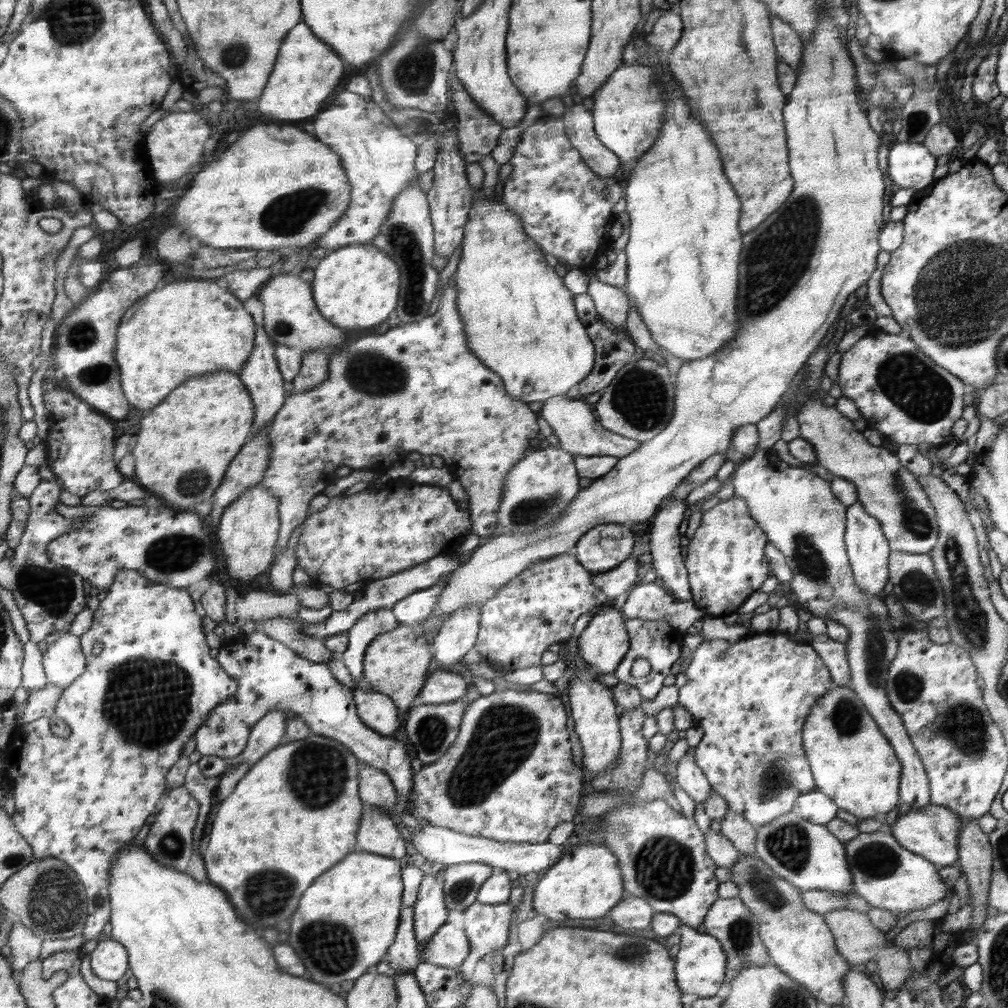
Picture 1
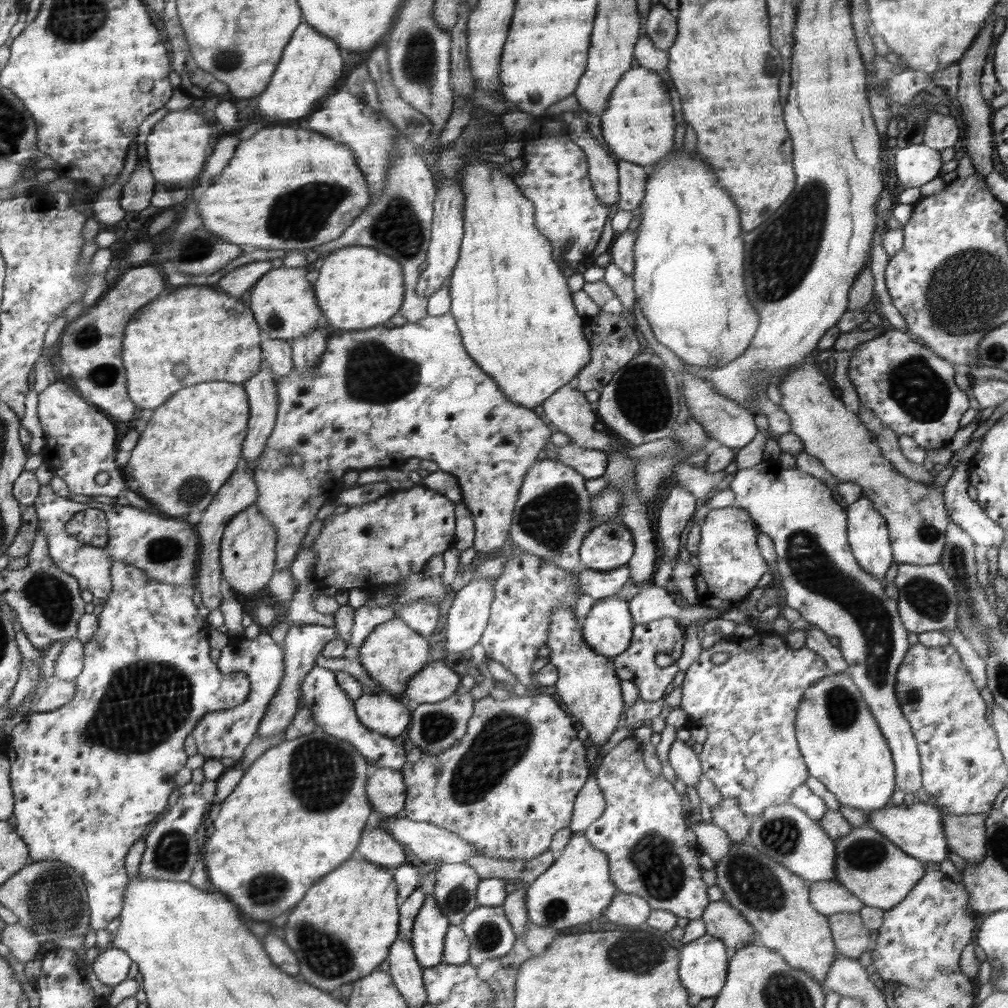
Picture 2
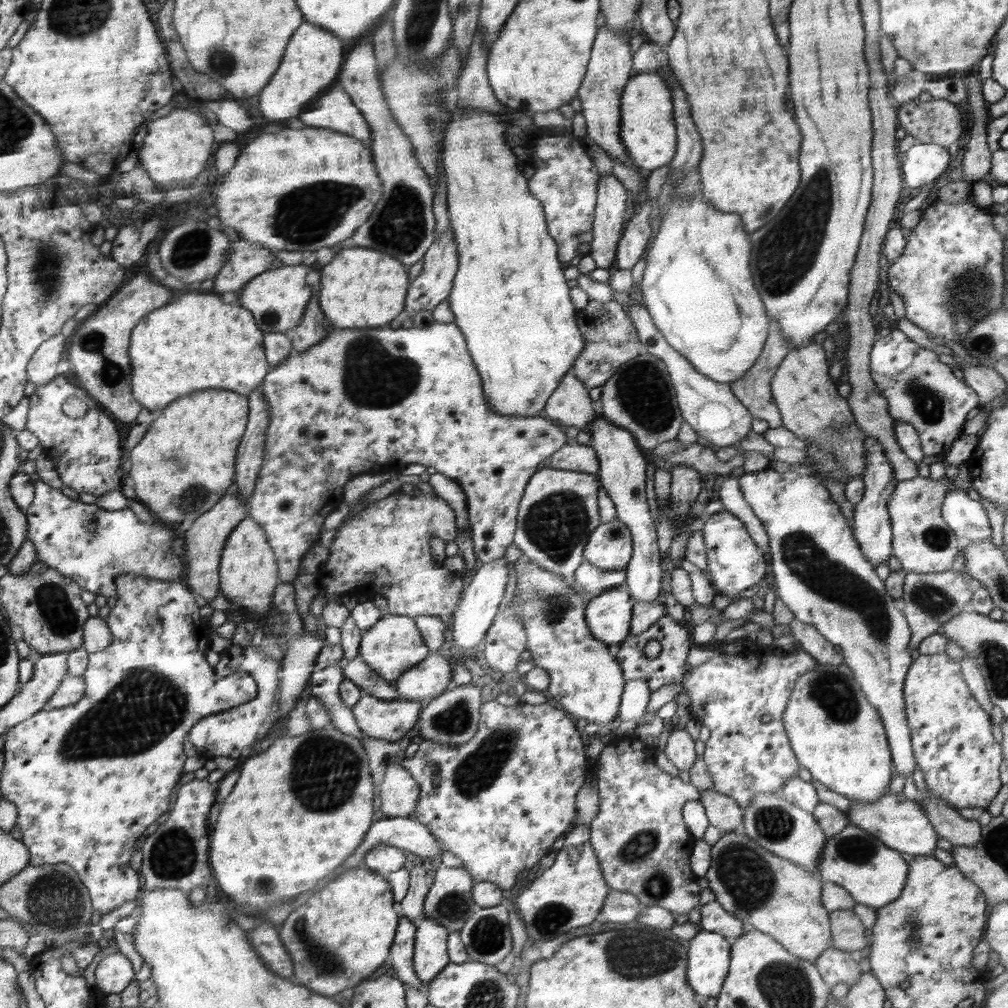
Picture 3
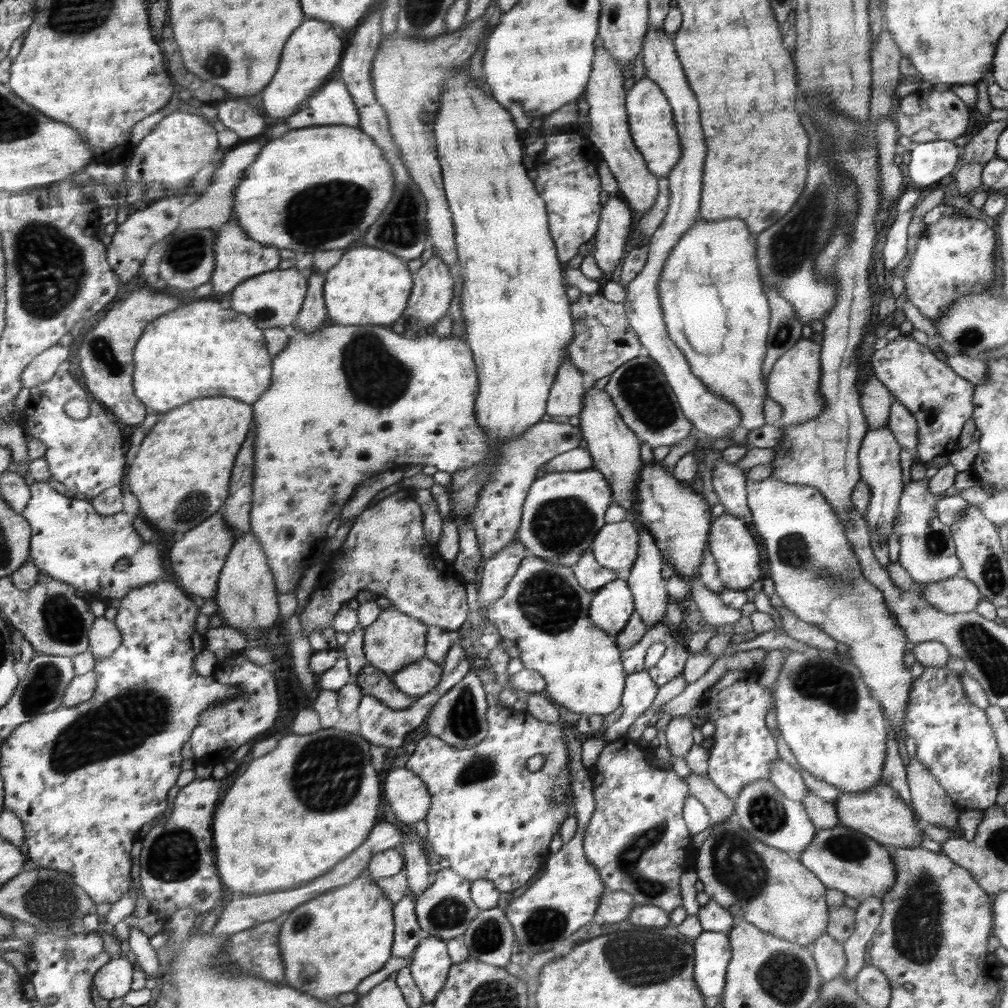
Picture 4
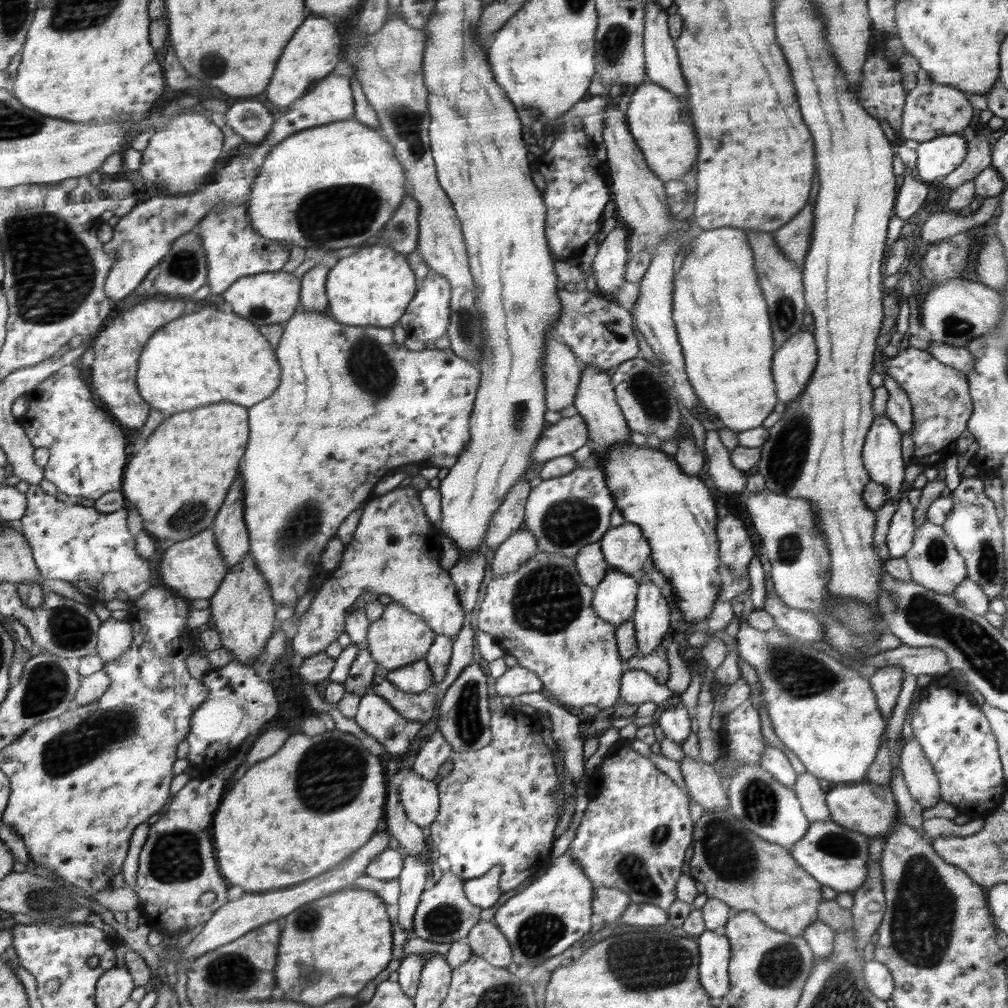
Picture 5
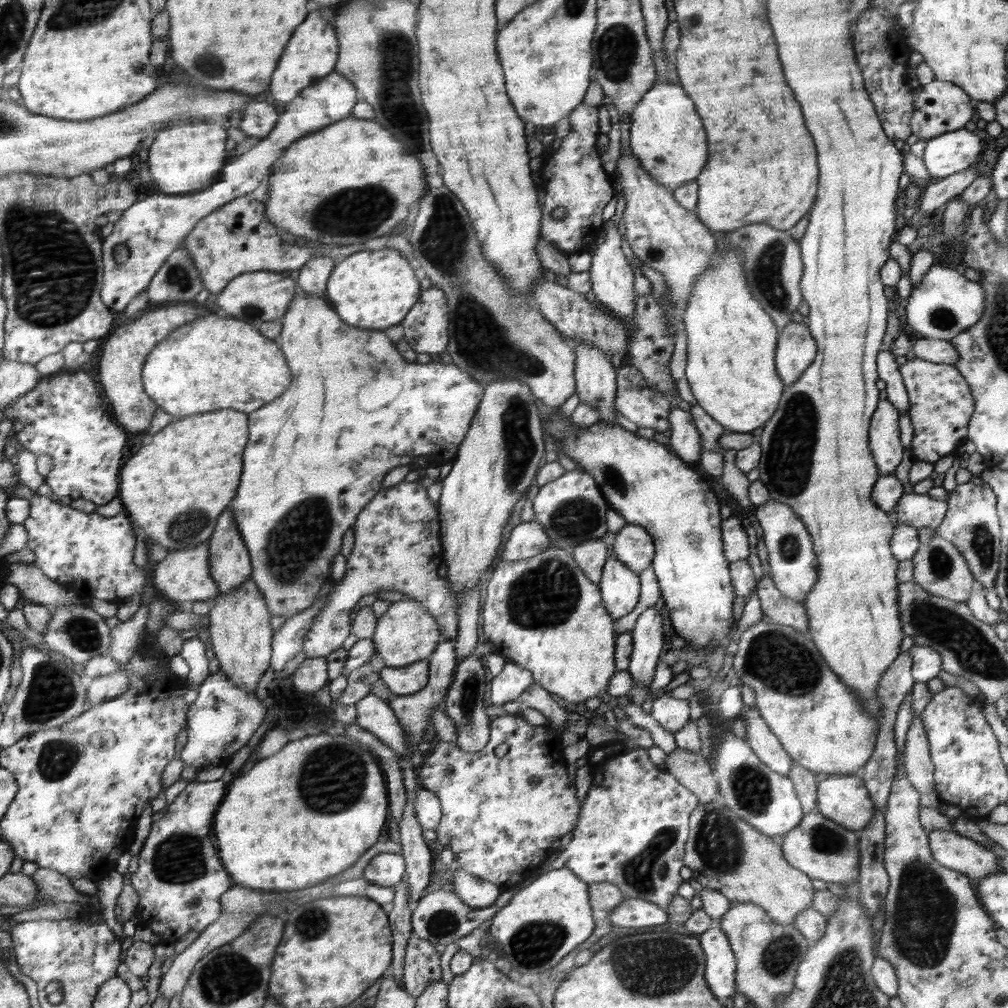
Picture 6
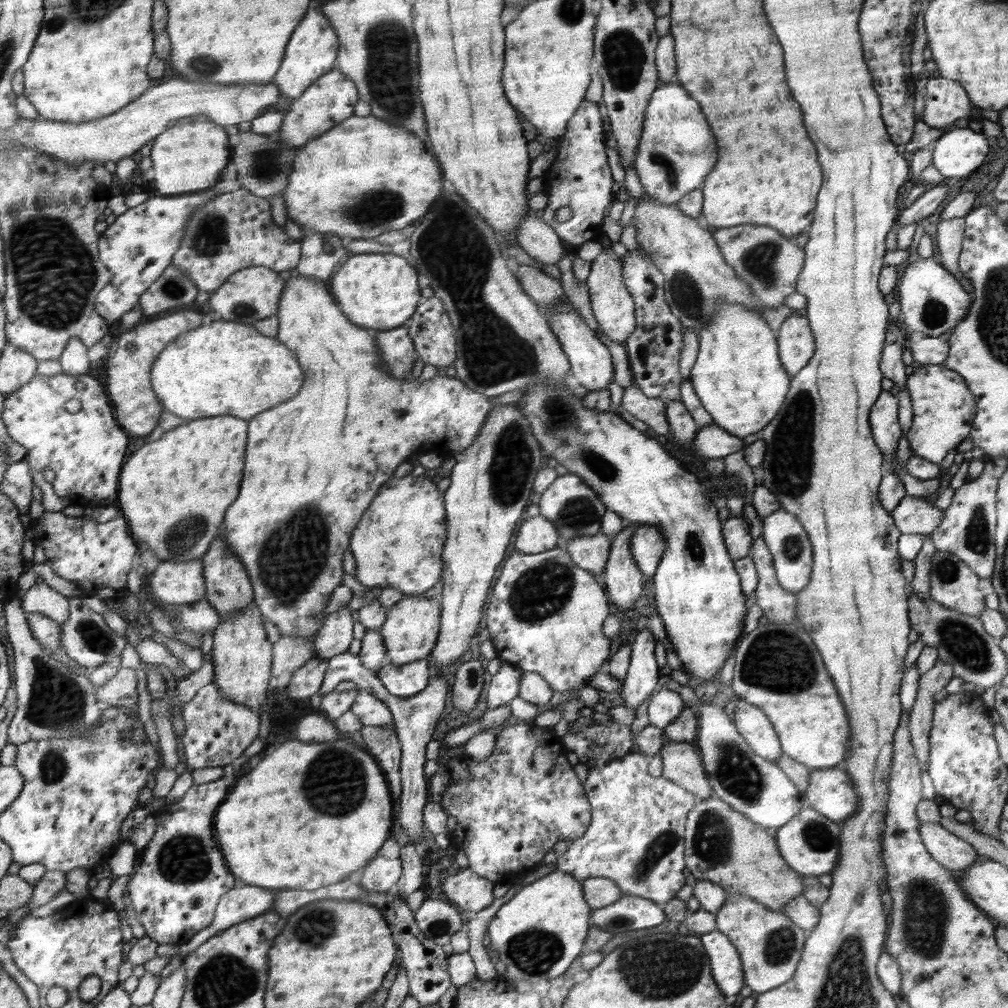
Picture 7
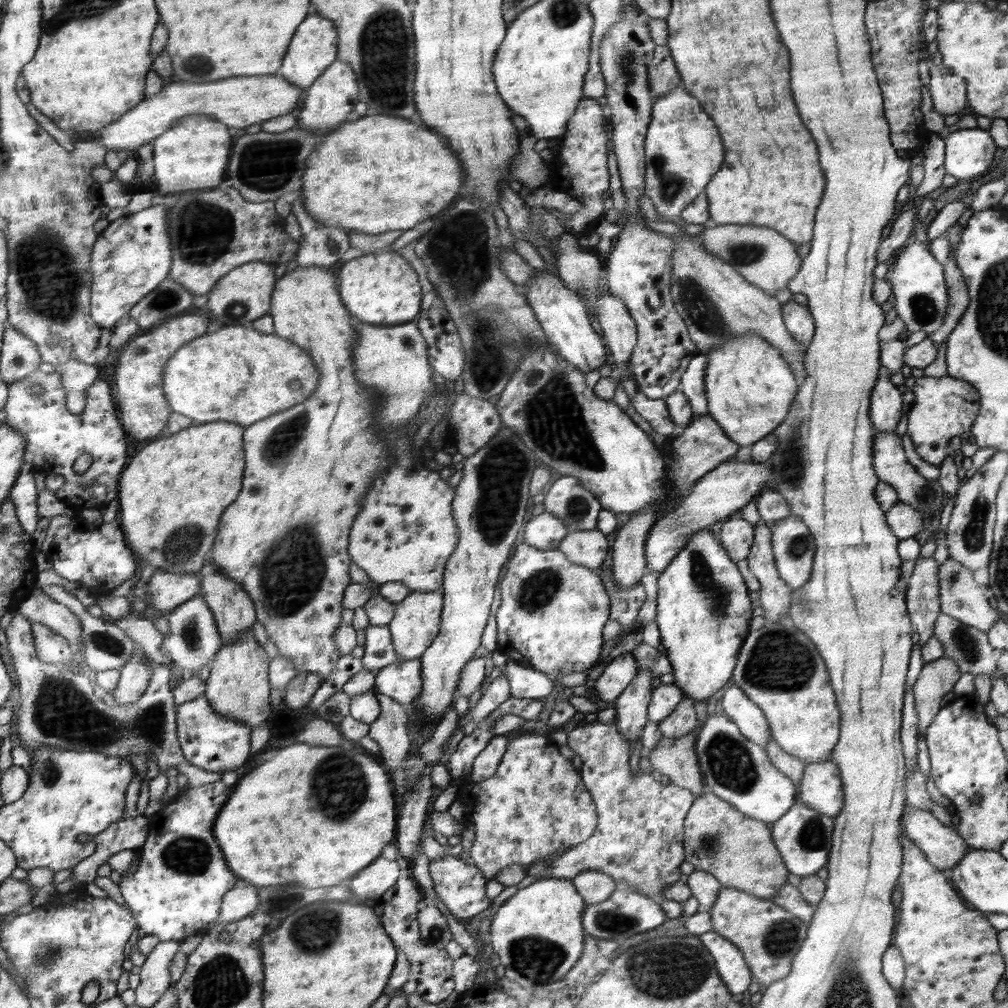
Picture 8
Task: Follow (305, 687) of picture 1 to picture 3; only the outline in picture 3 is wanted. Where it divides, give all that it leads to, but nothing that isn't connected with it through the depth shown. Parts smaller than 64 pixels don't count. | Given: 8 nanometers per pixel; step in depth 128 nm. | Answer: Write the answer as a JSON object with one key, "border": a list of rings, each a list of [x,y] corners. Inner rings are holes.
{"border":[[[232,645],[228,650],[221,653],[221,661],[217,666],[217,671],[223,677],[250,673],[257,682],[257,696],[252,701],[246,702],[245,705],[212,714],[193,728],[189,739],[196,746],[197,754],[206,762],[214,760],[215,755],[236,759],[242,756],[242,750],[248,748],[258,738],[258,730],[260,730],[262,722],[266,720],[272,704],[274,704],[274,694],[276,694],[276,686],[278,686],[278,661],[262,652],[260,645]],[[338,663],[313,671],[309,678],[310,694],[324,702],[330,714],[330,723],[336,730],[362,741],[365,734],[358,726],[357,719],[354,718],[353,709],[342,701],[340,688],[343,680],[345,680],[345,675]]]}

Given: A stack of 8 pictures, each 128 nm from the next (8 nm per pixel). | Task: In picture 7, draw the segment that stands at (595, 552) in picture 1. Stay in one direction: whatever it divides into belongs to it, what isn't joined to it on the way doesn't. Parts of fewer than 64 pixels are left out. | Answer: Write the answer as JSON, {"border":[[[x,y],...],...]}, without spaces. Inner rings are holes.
{"border":[[[649,525],[635,528],[630,538],[629,552],[633,556],[642,575],[652,576],[656,573],[658,564],[665,553],[666,540],[661,532]]]}

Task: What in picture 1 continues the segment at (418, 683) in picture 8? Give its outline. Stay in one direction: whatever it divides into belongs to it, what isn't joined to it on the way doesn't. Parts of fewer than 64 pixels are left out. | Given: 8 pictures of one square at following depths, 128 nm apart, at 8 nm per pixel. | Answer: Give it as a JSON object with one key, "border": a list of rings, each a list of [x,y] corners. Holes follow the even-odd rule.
{"border":[[[436,669],[434,674],[426,680],[417,698],[414,698],[414,706],[423,704],[445,704],[460,700],[468,692],[468,682],[458,673],[448,672],[445,669]]]}

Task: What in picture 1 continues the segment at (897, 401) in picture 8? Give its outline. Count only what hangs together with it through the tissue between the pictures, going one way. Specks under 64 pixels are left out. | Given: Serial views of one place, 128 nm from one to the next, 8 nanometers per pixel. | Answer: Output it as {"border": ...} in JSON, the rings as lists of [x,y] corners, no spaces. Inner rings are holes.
{"border":[[[856,503],[848,510],[848,529],[846,546],[849,550],[849,564],[858,588],[868,596],[878,596],[889,588],[889,558],[892,548],[884,536],[881,525],[876,518],[869,516],[864,508]]]}

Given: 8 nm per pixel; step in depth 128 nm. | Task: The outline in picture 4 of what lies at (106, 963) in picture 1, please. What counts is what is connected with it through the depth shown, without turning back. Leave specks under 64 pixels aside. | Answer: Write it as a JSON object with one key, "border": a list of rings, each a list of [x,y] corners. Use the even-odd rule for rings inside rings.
{"border":[[[132,955],[114,957],[98,971],[95,987],[100,996],[108,1001],[125,997],[133,989],[137,970],[138,966]]]}

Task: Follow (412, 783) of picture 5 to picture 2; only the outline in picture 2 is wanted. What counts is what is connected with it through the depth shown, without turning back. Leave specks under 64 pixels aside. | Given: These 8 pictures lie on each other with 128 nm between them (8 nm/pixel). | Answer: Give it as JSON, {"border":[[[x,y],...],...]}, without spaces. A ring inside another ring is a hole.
{"border":[[[380,768],[370,775],[366,794],[369,795],[374,810],[385,817],[395,818],[395,815],[405,808],[408,796],[405,776],[393,769]]]}

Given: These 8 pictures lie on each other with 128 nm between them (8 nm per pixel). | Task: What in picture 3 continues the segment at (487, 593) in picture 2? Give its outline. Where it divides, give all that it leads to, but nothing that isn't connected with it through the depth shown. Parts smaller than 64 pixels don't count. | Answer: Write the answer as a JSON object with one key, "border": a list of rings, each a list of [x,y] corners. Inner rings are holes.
{"border":[[[506,559],[484,563],[467,579],[465,592],[462,593],[462,601],[458,601],[458,608],[454,610],[454,617],[450,623],[454,633],[454,644],[458,648],[464,650],[472,648],[485,638],[506,591],[508,582],[507,563]]]}

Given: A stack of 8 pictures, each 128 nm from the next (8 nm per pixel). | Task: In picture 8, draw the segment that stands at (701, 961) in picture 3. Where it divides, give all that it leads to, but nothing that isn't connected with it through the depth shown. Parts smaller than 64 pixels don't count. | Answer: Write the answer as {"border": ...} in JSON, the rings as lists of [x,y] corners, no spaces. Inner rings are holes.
{"border":[[[714,929],[699,935],[699,938],[713,956],[718,974],[726,978],[726,986],[730,986],[730,992],[738,996],[746,992],[753,981],[752,972],[738,946]]]}

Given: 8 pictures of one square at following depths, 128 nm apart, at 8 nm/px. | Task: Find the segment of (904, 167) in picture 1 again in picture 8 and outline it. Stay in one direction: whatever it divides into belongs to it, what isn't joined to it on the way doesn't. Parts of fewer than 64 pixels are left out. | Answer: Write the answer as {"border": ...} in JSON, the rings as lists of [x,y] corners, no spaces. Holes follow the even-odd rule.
{"border":[[[980,127],[944,133],[944,170],[954,178],[980,176],[992,162],[994,142]]]}

